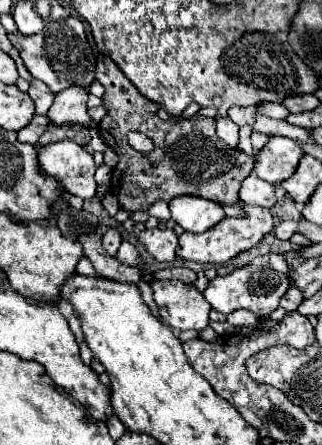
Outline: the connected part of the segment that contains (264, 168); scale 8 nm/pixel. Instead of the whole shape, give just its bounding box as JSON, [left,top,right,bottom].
[254,135,304,183]

